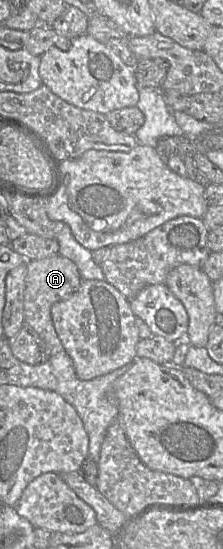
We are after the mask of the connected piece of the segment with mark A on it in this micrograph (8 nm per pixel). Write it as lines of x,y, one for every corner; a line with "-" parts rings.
59,253
26,263
24,326
29,328
42,341
42,352
46,359
64,350
53,325
51,306
58,301
68,299
75,293
81,285
82,278
75,263

